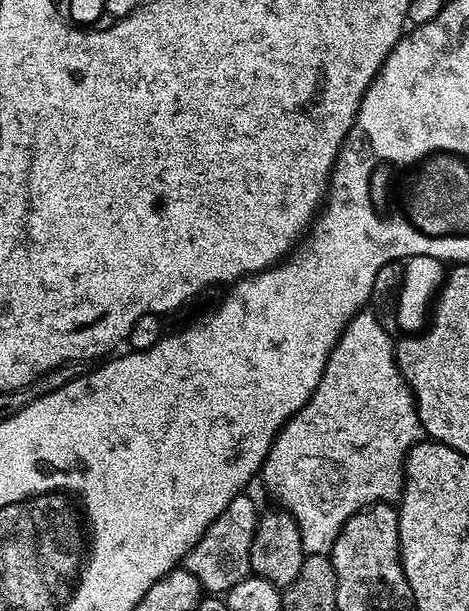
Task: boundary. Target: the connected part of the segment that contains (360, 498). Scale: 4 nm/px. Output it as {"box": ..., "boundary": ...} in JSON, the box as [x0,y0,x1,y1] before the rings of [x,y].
{"box":[262,309,422,555],"boundary":[[[371,309],[359,311],[348,322],[346,329],[340,335],[340,339],[334,345],[334,349],[328,354],[326,369],[322,373],[322,381],[318,381],[318,389],[314,389],[310,401],[306,401],[306,405],[302,405],[302,409],[298,409],[298,413],[294,413],[294,417],[288,419],[284,427],[276,434],[272,448],[268,450],[268,456],[262,468],[262,480],[264,479],[265,485],[268,486],[269,493],[274,498],[280,499],[279,506],[291,515],[292,521],[296,525],[296,531],[300,535],[305,555],[328,555],[342,529],[342,525],[346,525],[346,521],[350,521],[350,517],[354,517],[354,513],[358,513],[367,507],[373,507],[376,503],[395,504],[400,498],[400,492],[404,489],[404,458],[408,456],[408,450],[415,443],[421,442],[422,428],[416,412],[416,399],[412,396],[408,382],[402,377],[402,373],[396,364],[396,348],[392,338],[393,336],[389,331],[382,329],[378,317]]]}

